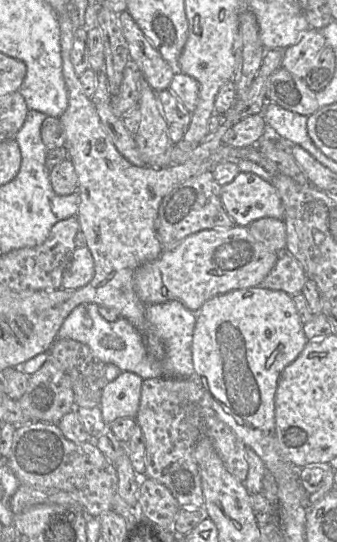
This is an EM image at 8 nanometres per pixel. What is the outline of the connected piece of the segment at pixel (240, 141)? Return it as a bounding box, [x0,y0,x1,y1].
[223,114,268,148]

